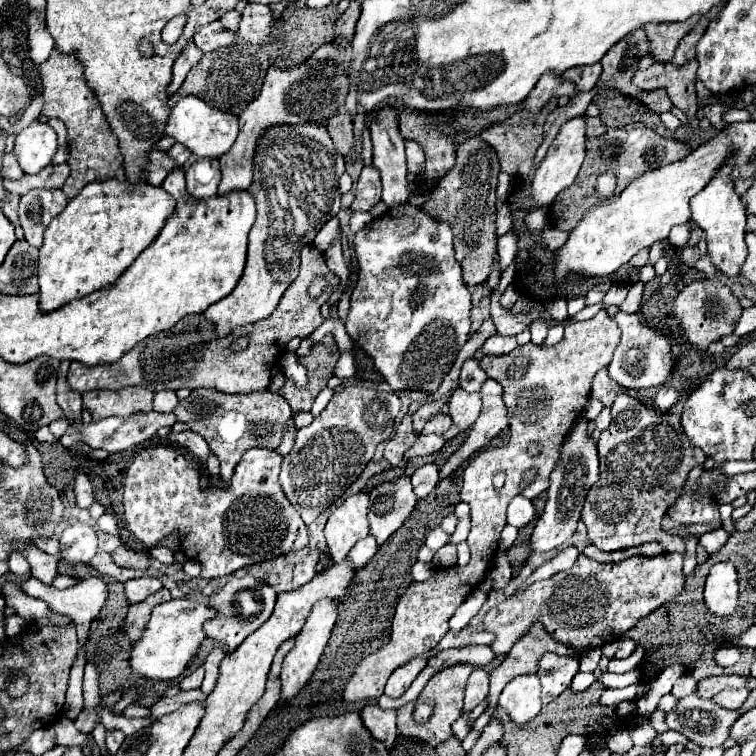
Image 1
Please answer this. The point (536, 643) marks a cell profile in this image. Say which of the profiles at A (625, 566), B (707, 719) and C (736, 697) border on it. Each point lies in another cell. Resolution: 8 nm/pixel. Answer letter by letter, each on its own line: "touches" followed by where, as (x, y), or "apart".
A: touches (549, 633)
B: apart
C: apart

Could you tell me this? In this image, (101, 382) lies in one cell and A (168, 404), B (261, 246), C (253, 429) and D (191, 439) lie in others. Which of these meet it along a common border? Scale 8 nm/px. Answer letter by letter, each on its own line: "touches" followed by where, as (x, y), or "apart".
A: touches (164, 389)
B: touches (273, 310)
C: touches (229, 392)
D: apart

